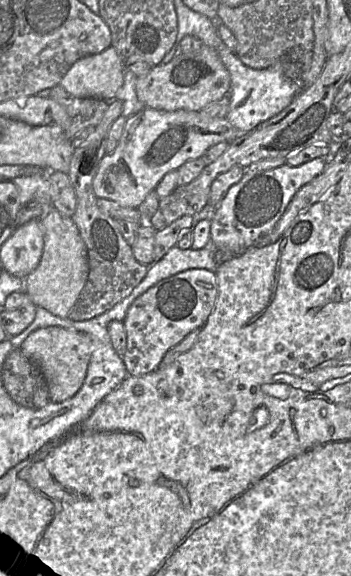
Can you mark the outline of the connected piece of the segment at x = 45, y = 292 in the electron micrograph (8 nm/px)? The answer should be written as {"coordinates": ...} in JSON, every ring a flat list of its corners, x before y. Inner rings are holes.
{"coordinates":[[50,208,39,220,44,232,44,246,36,269,25,278,24,292,37,307,65,318,83,290,89,274,85,244,72,217]]}

